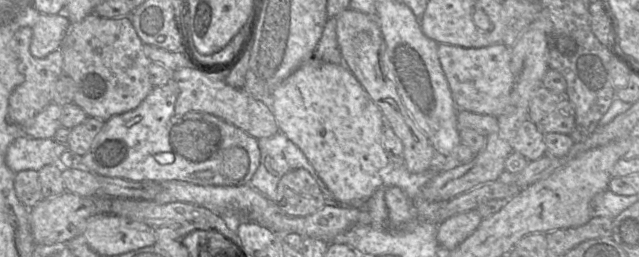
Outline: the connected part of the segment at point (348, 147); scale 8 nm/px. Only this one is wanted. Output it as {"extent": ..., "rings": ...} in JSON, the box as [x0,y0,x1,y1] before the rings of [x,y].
{"extent":[271,57,389,207],"rings":[[[313,57],[312,60],[301,65],[275,88],[272,94],[271,111],[275,116],[279,131],[285,134],[302,150],[320,178],[326,184],[327,188],[332,192],[335,200],[339,204],[349,207],[365,207],[365,202],[382,186],[380,170],[389,163],[389,160],[382,144],[382,130],[384,125],[383,114],[353,73],[344,64],[325,63]]]}

